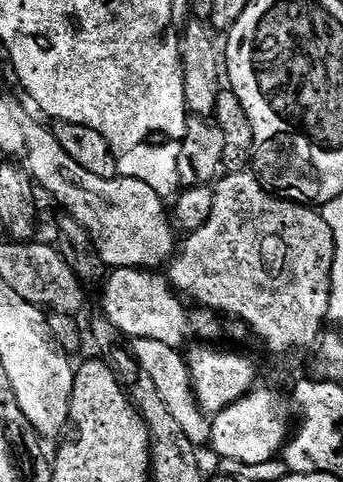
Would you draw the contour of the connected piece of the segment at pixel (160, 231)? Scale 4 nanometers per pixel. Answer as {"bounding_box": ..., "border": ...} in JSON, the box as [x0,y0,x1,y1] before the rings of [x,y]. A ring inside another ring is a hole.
{"bounding_box":[25,122,177,270],"border":[[[39,122],[26,127],[25,140],[27,141],[25,164],[32,179],[37,183],[38,189],[48,190],[67,209],[66,213],[85,227],[95,242],[97,252],[104,264],[117,270],[134,270],[136,268],[159,268],[162,262],[163,265],[170,263],[177,250],[176,227],[169,217],[168,208],[166,210],[163,207],[166,206],[164,199],[160,198],[157,192],[153,192],[149,184],[141,184],[141,180],[132,178],[118,176],[102,178],[93,176],[93,172],[85,172],[85,168],[81,168],[81,164],[77,164],[68,152],[61,148],[61,144],[54,138],[52,131],[47,126],[43,127]]]}

